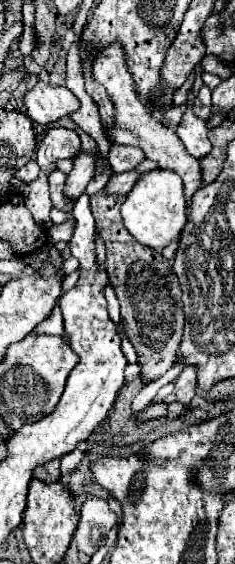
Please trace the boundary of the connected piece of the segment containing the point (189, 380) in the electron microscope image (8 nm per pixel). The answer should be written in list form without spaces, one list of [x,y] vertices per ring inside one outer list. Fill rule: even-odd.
[[[184,368],[184,372],[174,382],[176,402],[180,402],[182,406],[188,406],[192,396],[194,396],[194,386],[196,386],[196,370],[194,368]]]

